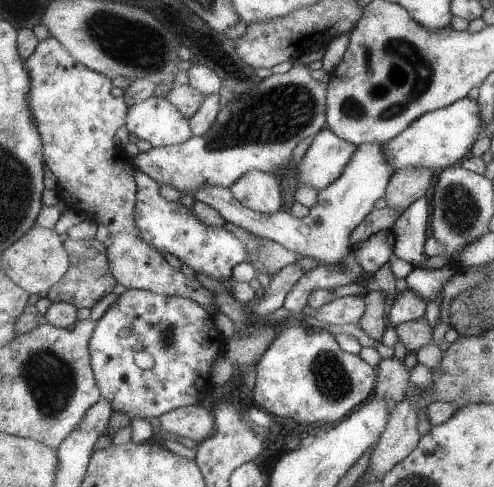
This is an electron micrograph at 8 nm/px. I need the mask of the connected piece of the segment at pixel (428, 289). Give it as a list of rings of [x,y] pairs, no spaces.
[[[454,265],[433,270],[415,269],[405,280],[407,287],[411,288],[415,294],[419,294],[429,305],[433,300],[437,300],[447,280],[456,273],[457,269]]]

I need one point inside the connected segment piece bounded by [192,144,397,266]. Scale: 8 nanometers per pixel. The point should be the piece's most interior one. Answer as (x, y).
(325, 234)

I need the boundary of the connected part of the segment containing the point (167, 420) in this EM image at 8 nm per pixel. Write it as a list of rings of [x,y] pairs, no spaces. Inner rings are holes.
[[[206,403],[177,408],[159,420],[162,431],[194,439],[198,444],[215,434],[215,417]]]

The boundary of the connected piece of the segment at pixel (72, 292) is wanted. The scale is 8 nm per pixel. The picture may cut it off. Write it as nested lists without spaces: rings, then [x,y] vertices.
[[[67,238],[65,241],[67,252],[71,256],[70,271],[46,293],[53,303],[69,302],[77,308],[93,308],[103,296],[113,292],[117,278],[111,270],[110,257],[107,256],[107,246],[97,239],[75,240]]]

